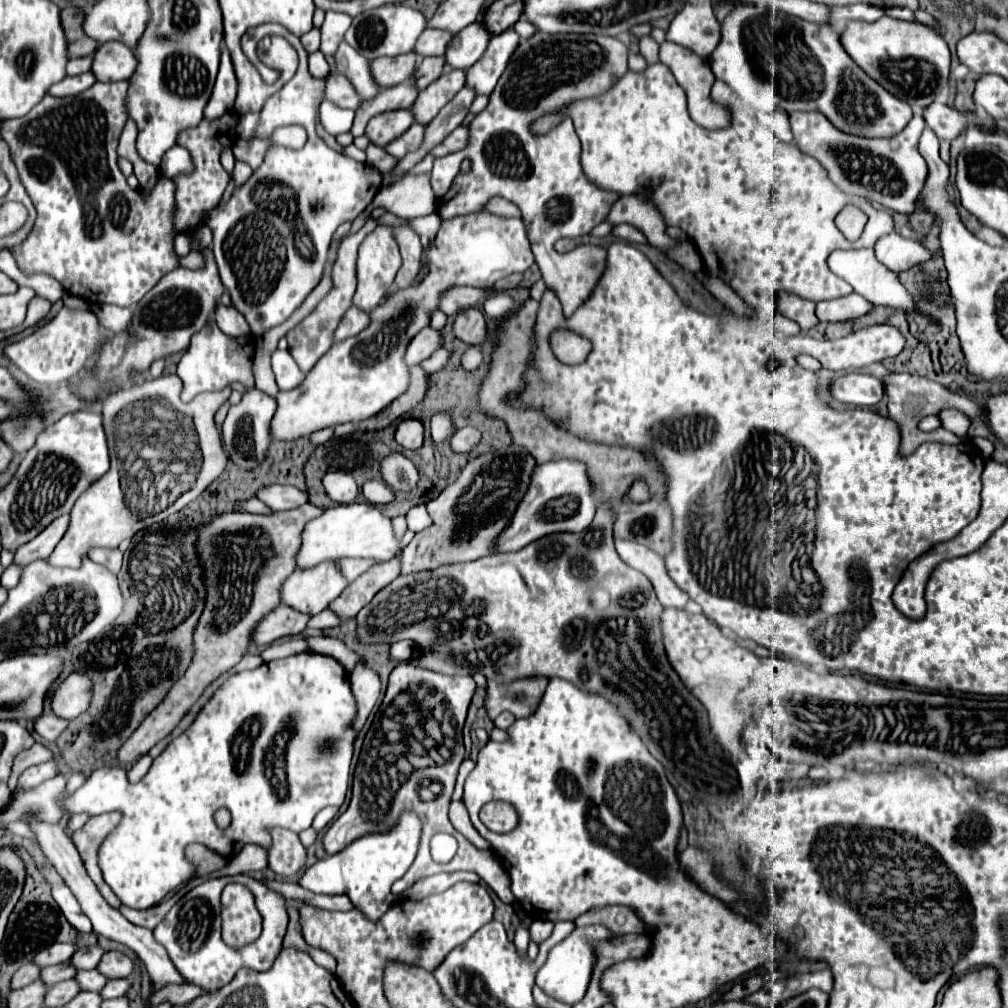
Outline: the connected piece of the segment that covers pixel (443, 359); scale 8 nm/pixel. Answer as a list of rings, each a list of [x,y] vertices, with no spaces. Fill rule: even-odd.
[[[439,349],[439,351],[435,351],[429,359],[425,359],[421,365],[423,365],[425,371],[435,373],[437,369],[443,369],[443,367],[449,363],[449,357],[451,357],[451,353],[449,353],[447,349]]]

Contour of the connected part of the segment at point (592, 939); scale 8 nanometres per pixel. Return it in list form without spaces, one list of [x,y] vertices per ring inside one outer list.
[[[587,925],[587,927],[575,927],[571,931],[569,937],[565,937],[561,943],[557,943],[551,951],[549,957],[545,961],[545,965],[537,971],[535,977],[535,985],[539,985],[549,997],[567,1003],[567,1005],[575,1005],[585,997],[585,991],[589,987],[593,969],[595,969],[595,943],[599,941],[609,941],[613,939],[615,933],[611,929],[607,929],[605,925]]]

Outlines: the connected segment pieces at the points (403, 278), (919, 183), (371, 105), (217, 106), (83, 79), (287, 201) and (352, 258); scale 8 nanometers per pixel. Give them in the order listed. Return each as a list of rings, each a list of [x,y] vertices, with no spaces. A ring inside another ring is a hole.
[[[401,225],[401,227],[393,227],[393,237],[401,249],[401,257],[403,257],[403,265],[397,273],[395,279],[395,287],[397,289],[405,289],[413,283],[417,271],[419,271],[419,263],[421,263],[421,239],[419,235],[411,229],[411,225]]]
[[[817,111],[791,113],[789,121],[795,145],[803,153],[809,153],[809,157],[817,159],[821,167],[829,173],[829,179],[843,193],[867,197],[869,201],[875,201],[897,213],[911,215],[915,211],[915,201],[927,177],[927,163],[917,149],[921,133],[925,129],[921,113],[915,113],[909,125],[897,137],[885,139],[853,137],[849,133],[841,133],[823,113]]]
[[[409,79],[405,83],[393,85],[383,89],[373,101],[363,101],[361,109],[355,113],[355,121],[351,127],[351,135],[359,137],[365,133],[365,125],[371,117],[383,113],[383,111],[395,111],[395,109],[409,109],[419,95],[419,89],[415,85],[415,79]]]
[[[223,47],[221,51],[221,65],[219,65],[219,75],[217,83],[213,89],[213,95],[204,109],[205,119],[217,119],[233,109],[237,97],[237,77],[233,71],[233,61],[229,51]]]
[[[83,73],[83,75],[77,75],[77,77],[65,77],[63,81],[55,83],[51,89],[49,89],[49,95],[55,95],[55,97],[69,97],[69,95],[77,95],[77,93],[83,93],[85,89],[89,89],[97,79],[93,77],[93,73]]]
[[[277,23],[249,29],[241,39],[245,55],[251,61],[259,59],[255,49],[267,35],[281,35],[295,47],[299,53],[299,69],[297,75],[263,105],[257,137],[265,139],[273,129],[295,123],[307,129],[307,145],[297,151],[283,147],[269,149],[263,165],[253,171],[245,185],[239,185],[229,201],[221,201],[203,219],[213,231],[213,255],[221,281],[231,293],[235,309],[241,311],[251,325],[253,335],[285,323],[295,309],[301,307],[321,281],[333,233],[341,223],[355,221],[357,215],[367,209],[383,181],[383,175],[375,167],[337,153],[317,135],[315,117],[325,99],[325,79],[315,79],[307,71],[307,51],[293,33]],[[261,181],[275,181],[283,185],[283,191],[255,189]]]
[[[371,219],[363,225],[363,229],[359,229],[357,233],[353,233],[351,237],[343,239],[341,247],[339,247],[339,253],[337,253],[337,261],[333,265],[333,289],[325,295],[325,299],[295,327],[291,329],[285,337],[289,341],[289,353],[293,355],[295,363],[301,367],[303,373],[309,373],[315,363],[329,351],[329,347],[333,345],[333,331],[337,327],[337,323],[341,321],[341,317],[345,315],[345,311],[351,307],[351,299],[353,299],[353,293],[355,293],[355,261],[357,261],[357,249],[359,245],[363,243],[363,239],[377,227],[377,223]]]

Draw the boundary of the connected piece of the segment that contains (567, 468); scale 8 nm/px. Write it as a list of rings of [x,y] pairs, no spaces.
[[[557,459],[557,461],[543,463],[535,469],[529,491],[519,503],[509,529],[499,537],[497,543],[499,553],[517,551],[549,533],[557,533],[557,531],[579,533],[585,527],[589,527],[595,509],[597,509],[597,499],[593,497],[593,481],[587,473],[585,461]]]

